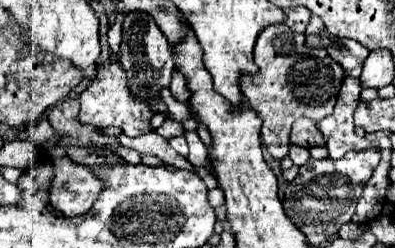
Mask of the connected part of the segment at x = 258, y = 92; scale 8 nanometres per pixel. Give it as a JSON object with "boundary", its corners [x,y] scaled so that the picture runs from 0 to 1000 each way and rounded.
{"boundary":[[[722,93],[666,117],[646,173],[651,302],[615,302],[610,359],[625,415],[651,448],[661,480],[661,552],[696,641],[732,625],[732,528],[747,480],[782,472],[808,496],[843,456],[853,375],[873,286],[818,198],[782,198],[762,133],[732,125]]]}

